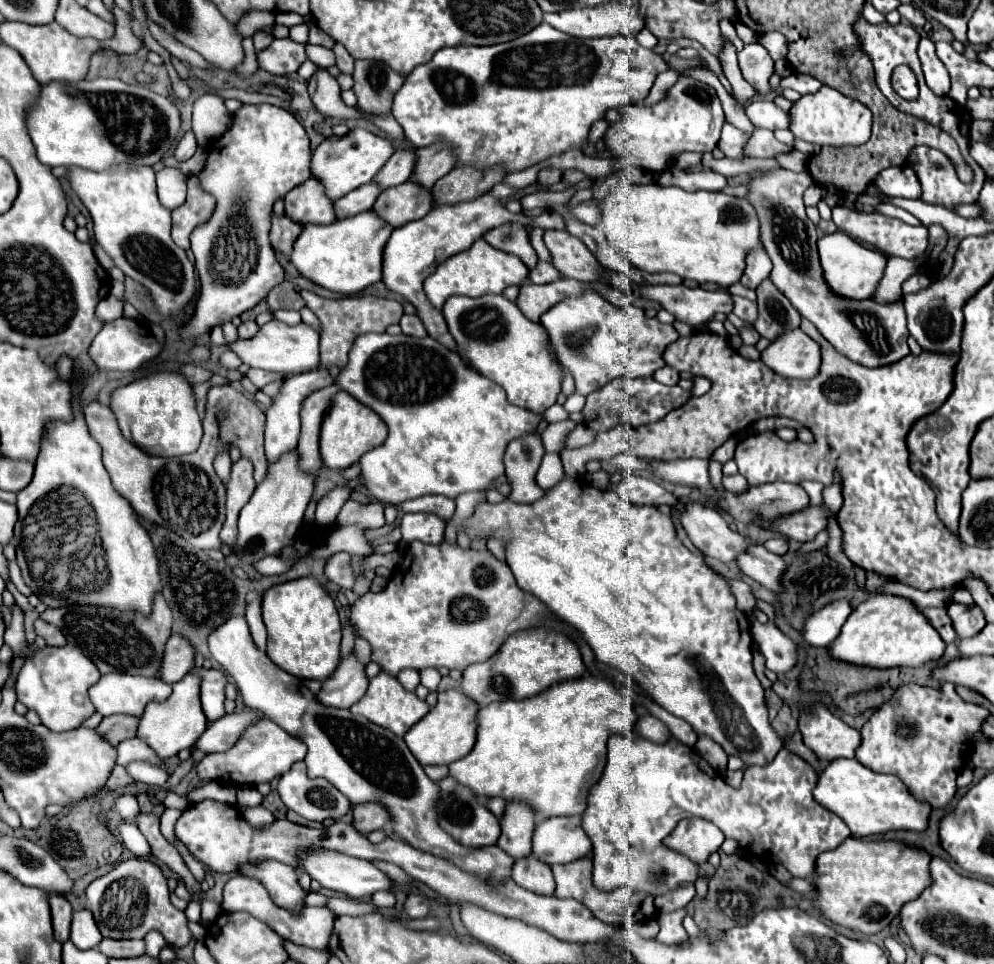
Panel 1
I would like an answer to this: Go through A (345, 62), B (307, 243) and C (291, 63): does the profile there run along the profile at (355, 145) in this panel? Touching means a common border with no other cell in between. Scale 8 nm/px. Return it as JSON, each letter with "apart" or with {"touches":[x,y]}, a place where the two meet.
{"A":"apart","B":"apart","C":"apart"}

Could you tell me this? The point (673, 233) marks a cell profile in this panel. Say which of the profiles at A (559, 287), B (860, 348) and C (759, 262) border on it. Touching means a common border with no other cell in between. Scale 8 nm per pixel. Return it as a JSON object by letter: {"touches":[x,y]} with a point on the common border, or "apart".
{"A":"apart","B":{"touches":[758,220]},"C":{"touches":[745,260]}}

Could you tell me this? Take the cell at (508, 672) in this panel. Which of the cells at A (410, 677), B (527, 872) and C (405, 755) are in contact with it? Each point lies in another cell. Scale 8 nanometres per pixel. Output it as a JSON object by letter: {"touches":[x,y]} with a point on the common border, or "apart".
{"A":"apart","B":"apart","C":"apart"}

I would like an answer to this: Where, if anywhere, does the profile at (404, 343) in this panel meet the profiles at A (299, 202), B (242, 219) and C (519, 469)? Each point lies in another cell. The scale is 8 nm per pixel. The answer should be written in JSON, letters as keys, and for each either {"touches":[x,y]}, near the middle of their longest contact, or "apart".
{"A":"apart","B":"apart","C":{"touches":[503,460]}}

